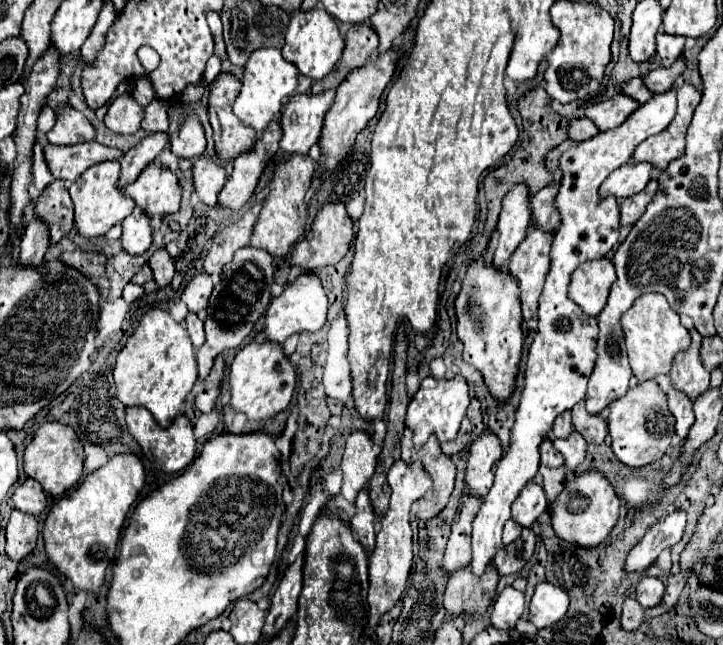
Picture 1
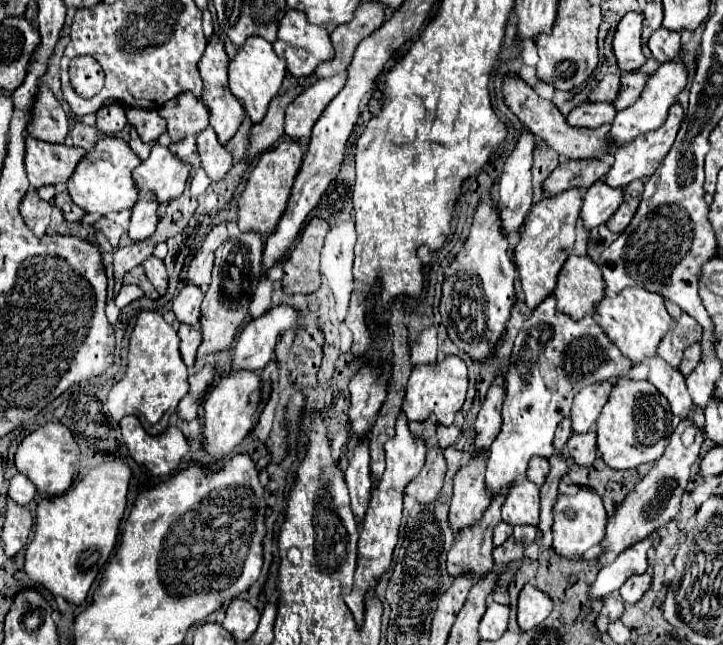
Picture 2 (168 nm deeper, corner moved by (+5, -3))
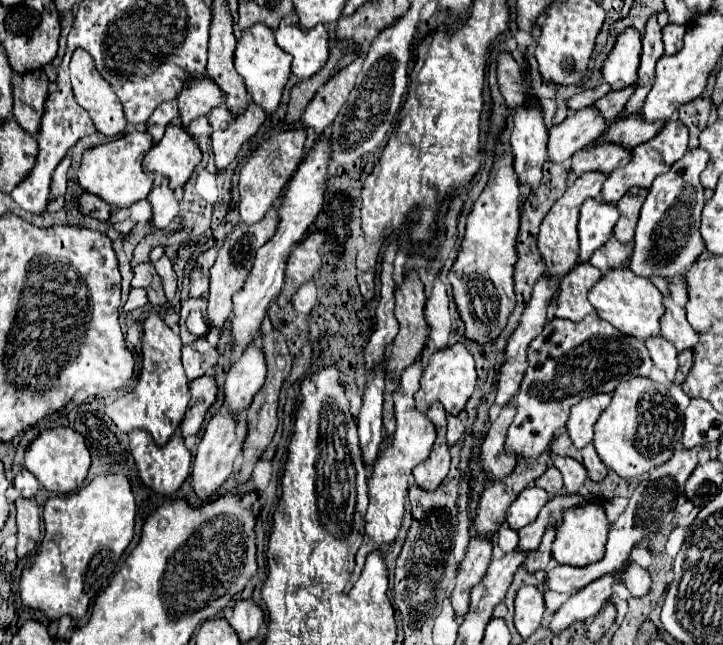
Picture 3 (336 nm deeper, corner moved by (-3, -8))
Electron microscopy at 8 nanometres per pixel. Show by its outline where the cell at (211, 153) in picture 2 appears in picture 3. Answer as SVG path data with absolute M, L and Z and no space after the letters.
M225 104L217 108L217 112L209 114L211 132L211 148L217 170L225 170L239 154L241 146L259 130L265 120L265 112L257 108L257 104L249 104L243 116L233 118Z

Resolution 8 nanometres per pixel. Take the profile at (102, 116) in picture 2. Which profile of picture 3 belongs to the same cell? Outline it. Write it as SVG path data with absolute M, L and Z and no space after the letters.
M75 50L73 58L71 58L71 84L73 84L73 92L75 92L75 100L89 112L97 132L113 138L113 136L119 136L125 132L125 126L127 126L127 118L125 118L125 112L123 112L123 106L121 102L117 100L111 84L101 76L101 72L95 68L95 60L85 52L85 50Z

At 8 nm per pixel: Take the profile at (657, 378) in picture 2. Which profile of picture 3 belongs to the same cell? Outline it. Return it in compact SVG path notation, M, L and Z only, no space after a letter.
M655 336L653 340L645 342L645 346L651 354L651 360L653 360L655 368L663 370L669 384L673 384L675 374L677 374L677 350L663 336Z

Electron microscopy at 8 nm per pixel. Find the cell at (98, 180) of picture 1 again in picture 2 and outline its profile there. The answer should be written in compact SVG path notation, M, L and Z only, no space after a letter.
M103 137L95 143L95 147L83 155L79 165L75 167L71 179L67 181L67 191L71 199L83 207L87 213L101 213L107 215L111 211L131 209L137 199L139 191L133 183L133 169L141 163L141 159L131 151L129 143L121 137Z

